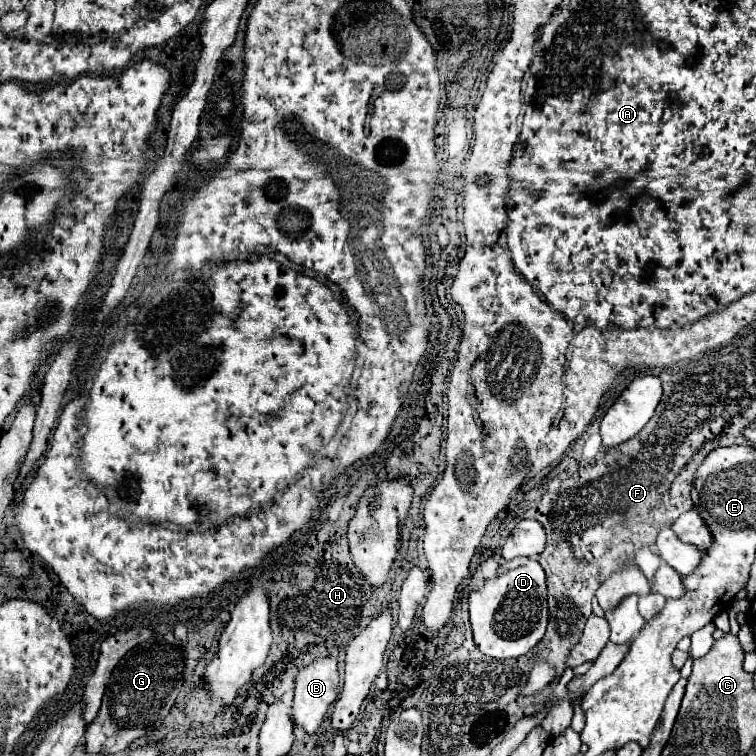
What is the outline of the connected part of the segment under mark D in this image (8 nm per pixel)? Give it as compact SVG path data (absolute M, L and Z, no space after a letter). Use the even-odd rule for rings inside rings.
M516 557L498 567L496 575L476 587L470 597L470 623L476 647L494 659L526 655L546 631L548 589L542 565L528 557Z

